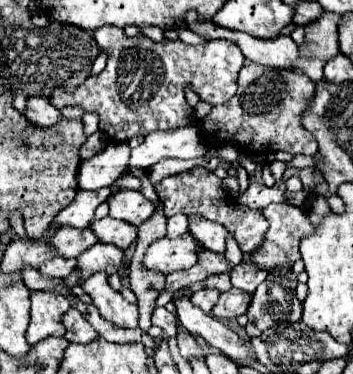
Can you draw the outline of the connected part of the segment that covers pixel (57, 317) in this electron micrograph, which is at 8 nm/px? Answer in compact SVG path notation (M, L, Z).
M33 292L31 294L31 322L27 328L27 342L33 346L49 336L63 336L61 314L69 310L71 304L65 296L55 292Z

